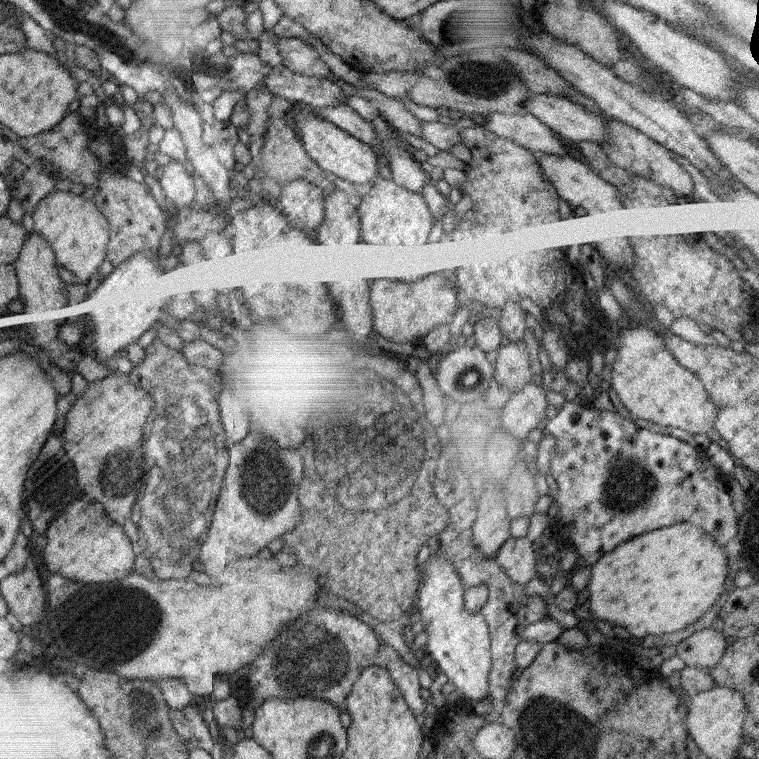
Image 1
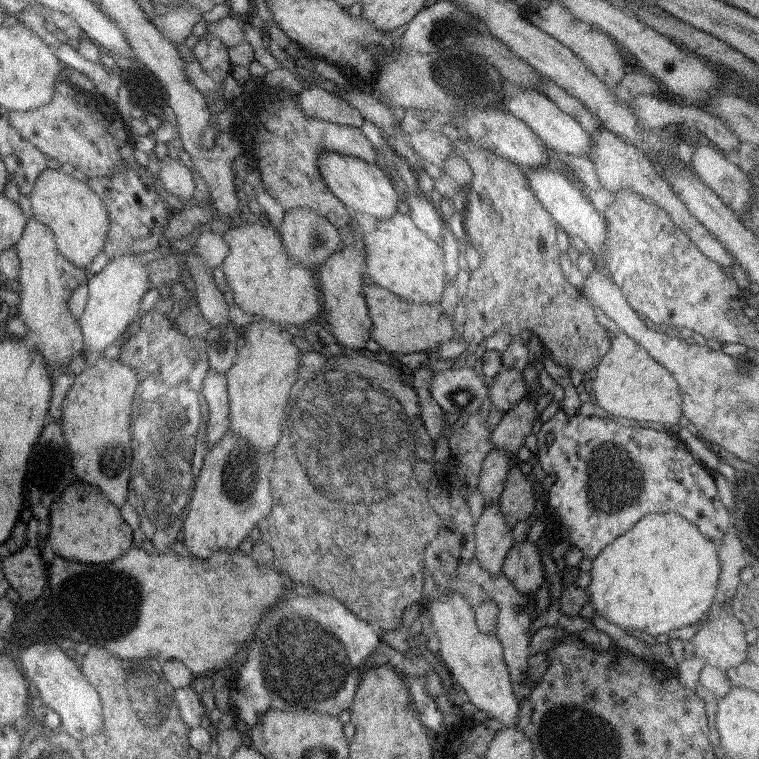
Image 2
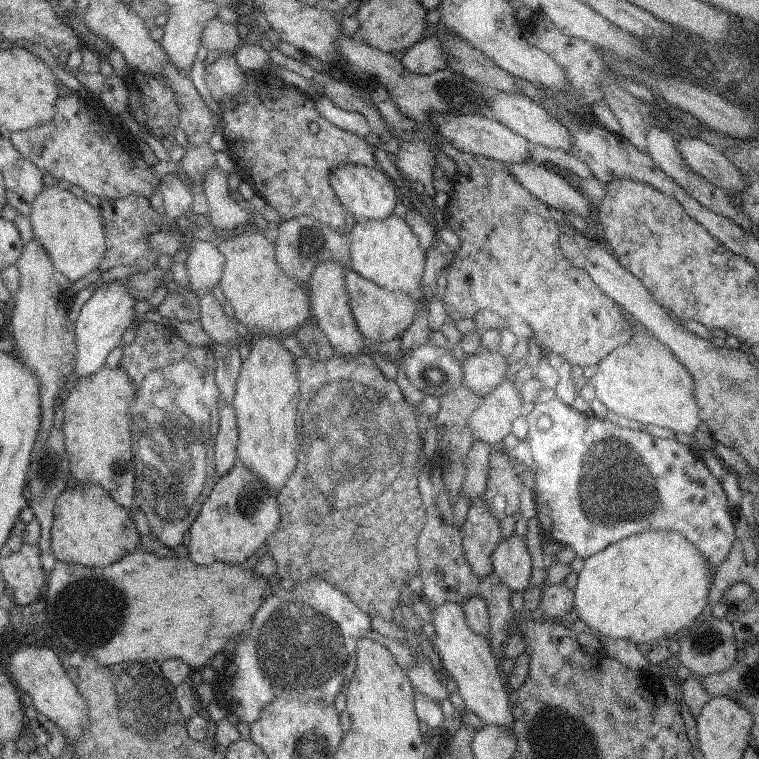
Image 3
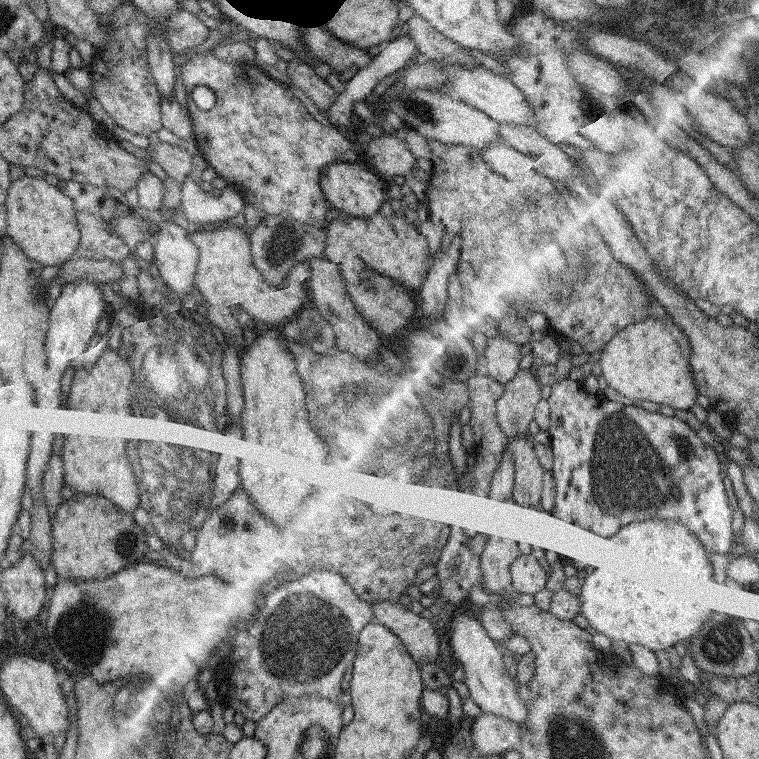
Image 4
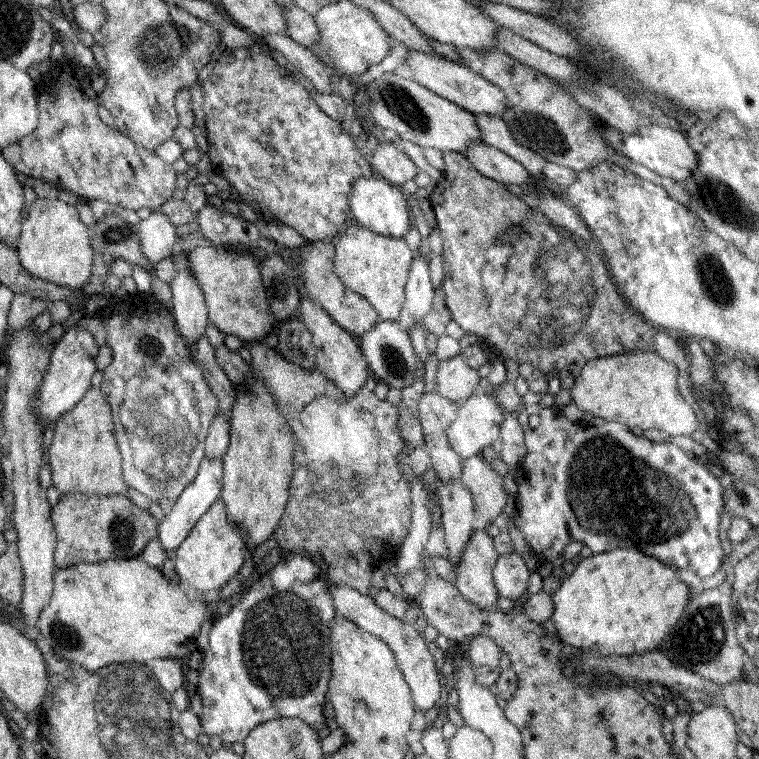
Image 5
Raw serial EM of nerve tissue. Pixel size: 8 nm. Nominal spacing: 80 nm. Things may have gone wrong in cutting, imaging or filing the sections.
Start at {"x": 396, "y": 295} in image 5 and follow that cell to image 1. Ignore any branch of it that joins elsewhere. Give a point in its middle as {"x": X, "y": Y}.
{"x": 396, "y": 219}

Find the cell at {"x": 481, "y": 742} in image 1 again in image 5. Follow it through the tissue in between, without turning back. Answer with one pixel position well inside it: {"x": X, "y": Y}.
{"x": 470, "y": 751}

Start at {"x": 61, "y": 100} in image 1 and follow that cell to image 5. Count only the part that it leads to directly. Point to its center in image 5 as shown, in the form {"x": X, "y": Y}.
{"x": 0, "y": 102}

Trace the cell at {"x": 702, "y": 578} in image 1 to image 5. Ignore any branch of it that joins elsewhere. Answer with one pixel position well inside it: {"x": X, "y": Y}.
{"x": 621, "y": 603}

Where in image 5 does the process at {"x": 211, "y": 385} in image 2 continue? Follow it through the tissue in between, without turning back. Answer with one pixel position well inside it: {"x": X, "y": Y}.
{"x": 178, "y": 525}

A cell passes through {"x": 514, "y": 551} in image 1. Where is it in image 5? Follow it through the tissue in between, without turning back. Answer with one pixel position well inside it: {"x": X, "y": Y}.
{"x": 512, "y": 577}

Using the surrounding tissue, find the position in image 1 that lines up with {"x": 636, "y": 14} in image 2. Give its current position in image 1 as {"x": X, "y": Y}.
{"x": 628, "y": 0}

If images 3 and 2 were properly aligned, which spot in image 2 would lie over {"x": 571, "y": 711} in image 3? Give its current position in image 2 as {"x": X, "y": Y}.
{"x": 583, "y": 713}

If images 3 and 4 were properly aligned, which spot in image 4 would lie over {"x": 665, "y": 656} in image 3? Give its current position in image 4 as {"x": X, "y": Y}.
{"x": 685, "y": 659}

